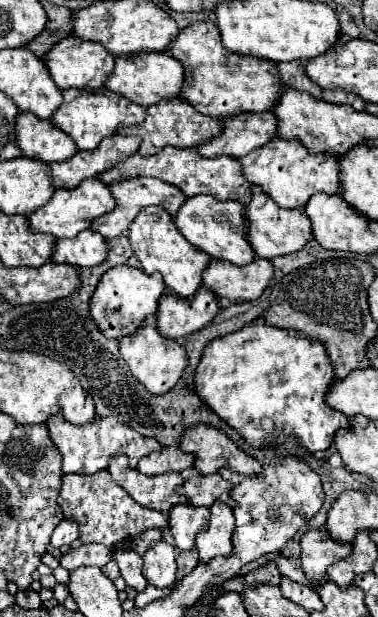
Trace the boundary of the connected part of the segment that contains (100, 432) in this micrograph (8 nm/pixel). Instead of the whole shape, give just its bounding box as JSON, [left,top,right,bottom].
[46,413,160,475]

